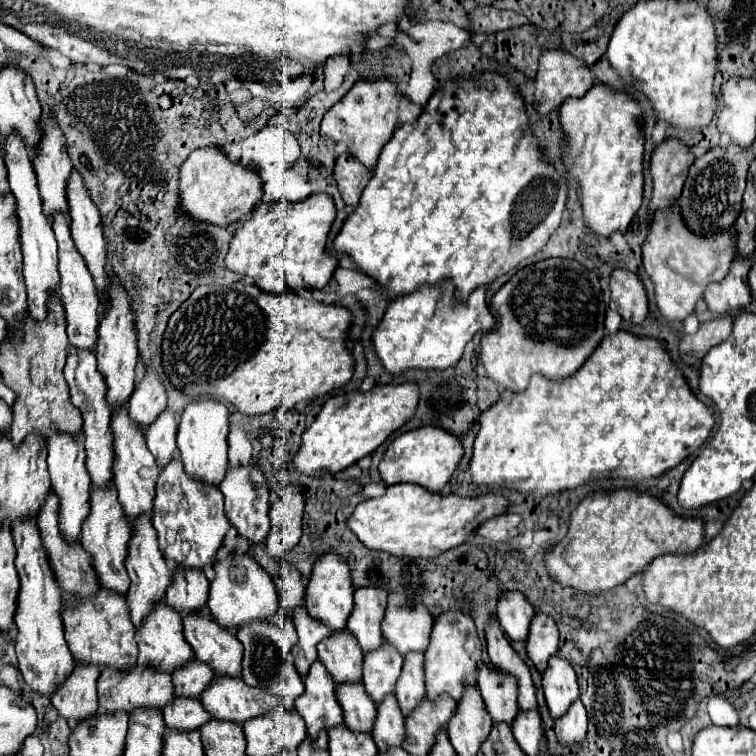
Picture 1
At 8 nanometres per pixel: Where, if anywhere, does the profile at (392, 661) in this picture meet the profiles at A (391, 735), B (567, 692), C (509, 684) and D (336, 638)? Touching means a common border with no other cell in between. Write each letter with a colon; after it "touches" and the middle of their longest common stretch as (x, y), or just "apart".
A: touches (384, 697)
B: apart
C: apart
D: touches (362, 667)

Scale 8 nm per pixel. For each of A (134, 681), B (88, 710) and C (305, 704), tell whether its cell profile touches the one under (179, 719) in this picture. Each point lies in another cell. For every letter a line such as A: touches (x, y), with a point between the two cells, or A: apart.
A: touches (168, 702)
B: apart
C: apart

